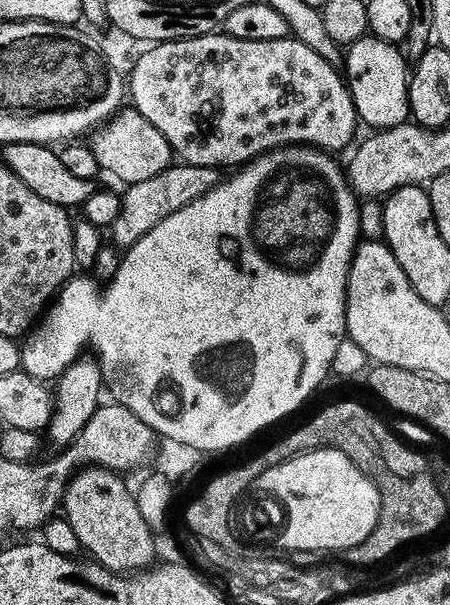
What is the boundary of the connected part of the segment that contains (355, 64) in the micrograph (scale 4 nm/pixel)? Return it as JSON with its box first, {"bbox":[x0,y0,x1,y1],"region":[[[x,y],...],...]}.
{"bbox":[341,32,411,131],"region":[[[367,32],[345,50],[341,63],[345,71],[347,91],[355,105],[358,121],[372,131],[391,130],[411,118],[411,106],[407,103],[409,62],[404,51],[394,42],[386,42]]]}

